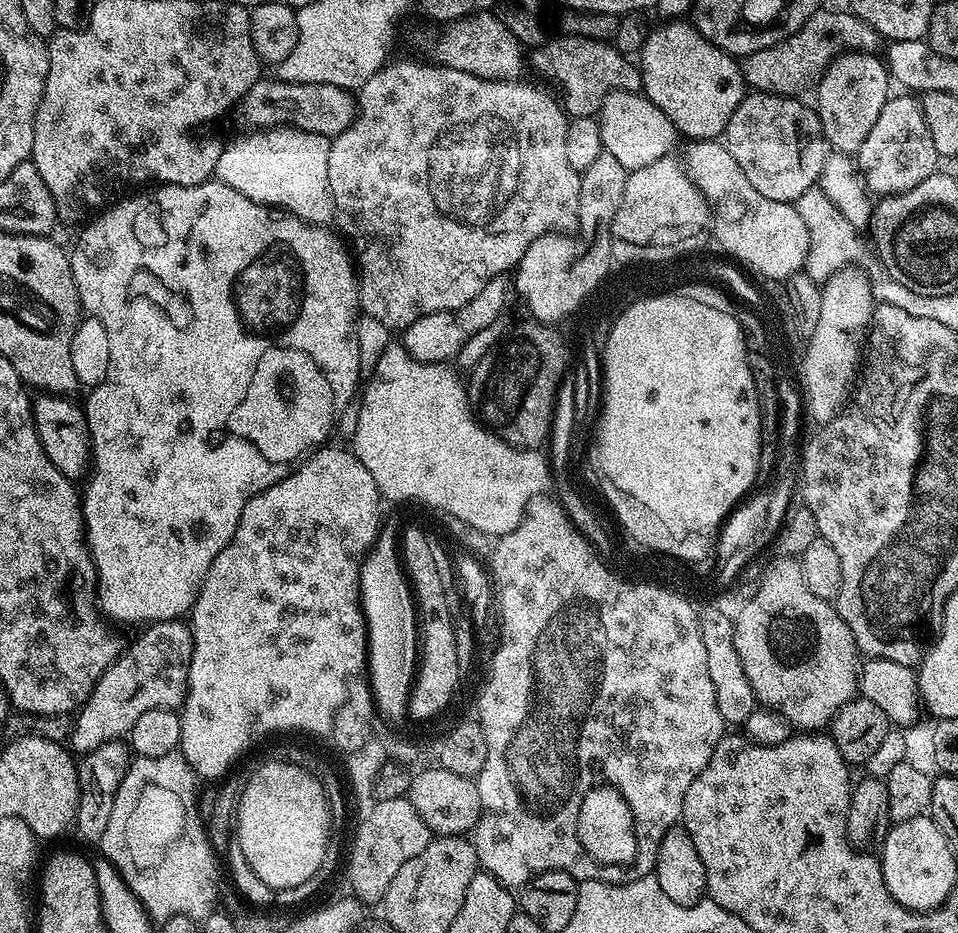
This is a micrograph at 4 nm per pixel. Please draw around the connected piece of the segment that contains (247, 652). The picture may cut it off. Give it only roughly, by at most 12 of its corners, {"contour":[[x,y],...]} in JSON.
{"contour":[[321,446],[192,603],[178,751],[216,780],[365,671],[382,497]]}

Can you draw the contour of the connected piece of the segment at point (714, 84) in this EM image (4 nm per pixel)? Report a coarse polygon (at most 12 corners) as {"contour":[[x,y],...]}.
{"contour":[[679,18],[638,53],[643,95],[692,142],[723,137],[741,65]]}

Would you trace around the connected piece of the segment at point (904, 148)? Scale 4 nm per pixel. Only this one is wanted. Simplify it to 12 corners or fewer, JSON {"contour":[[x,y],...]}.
{"contour":[[889,95],[858,153],[872,194],[937,171],[919,99]]}

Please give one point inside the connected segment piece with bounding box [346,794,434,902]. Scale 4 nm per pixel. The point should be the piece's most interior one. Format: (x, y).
(395, 833)

